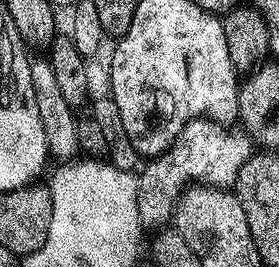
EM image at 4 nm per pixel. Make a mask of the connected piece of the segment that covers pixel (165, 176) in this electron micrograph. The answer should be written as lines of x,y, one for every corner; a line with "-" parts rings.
211,118
190,120
170,147
141,165
137,173
138,213
143,225
165,225
173,217
174,205
182,189
191,182
212,184
215,188
224,189
233,185
240,174
240,166
244,166
244,162
254,155
256,145
241,127
230,127
234,126

